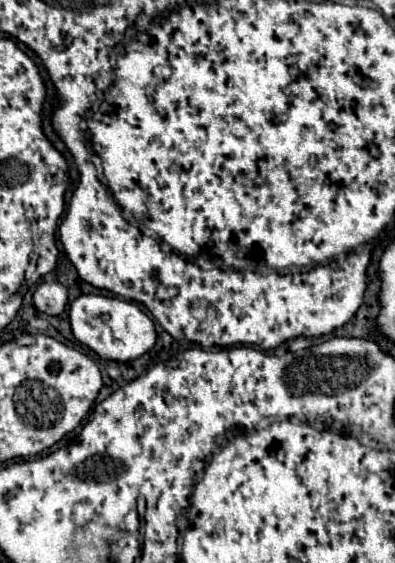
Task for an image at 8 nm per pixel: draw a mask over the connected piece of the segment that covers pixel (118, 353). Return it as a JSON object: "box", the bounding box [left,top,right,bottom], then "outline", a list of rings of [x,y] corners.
{"box":[70,294,156,362],"outline":[[[84,294],[70,304],[70,326],[78,342],[90,346],[100,358],[130,362],[146,354],[156,344],[154,322],[134,304],[122,298]]]}

